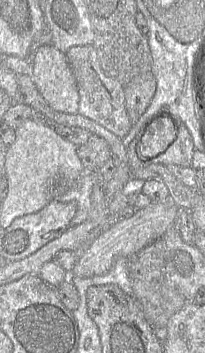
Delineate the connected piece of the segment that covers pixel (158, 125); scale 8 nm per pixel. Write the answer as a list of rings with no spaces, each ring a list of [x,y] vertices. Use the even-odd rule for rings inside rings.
[[[170,113],[152,118],[146,123],[144,133],[137,143],[137,153],[146,158],[155,157],[172,144],[176,135],[176,125]]]

